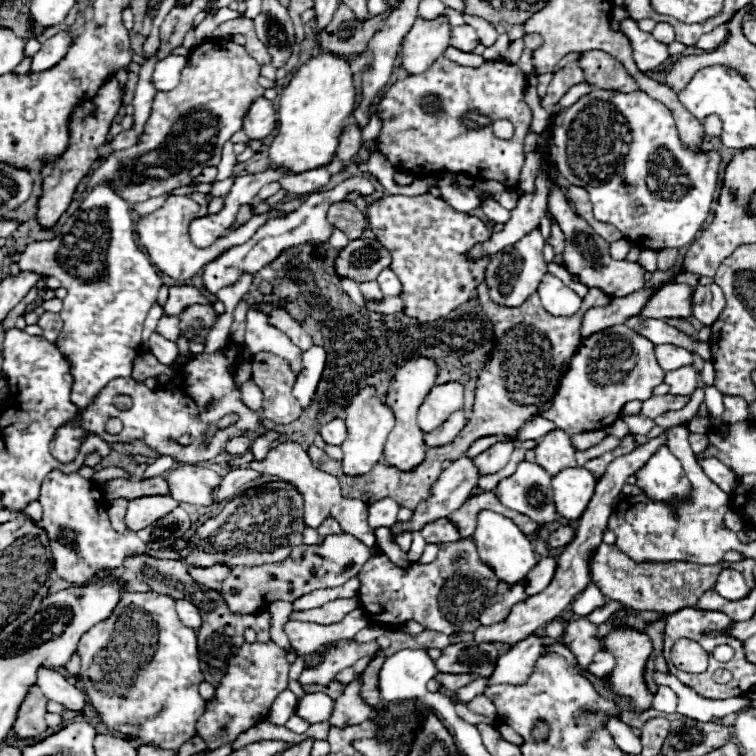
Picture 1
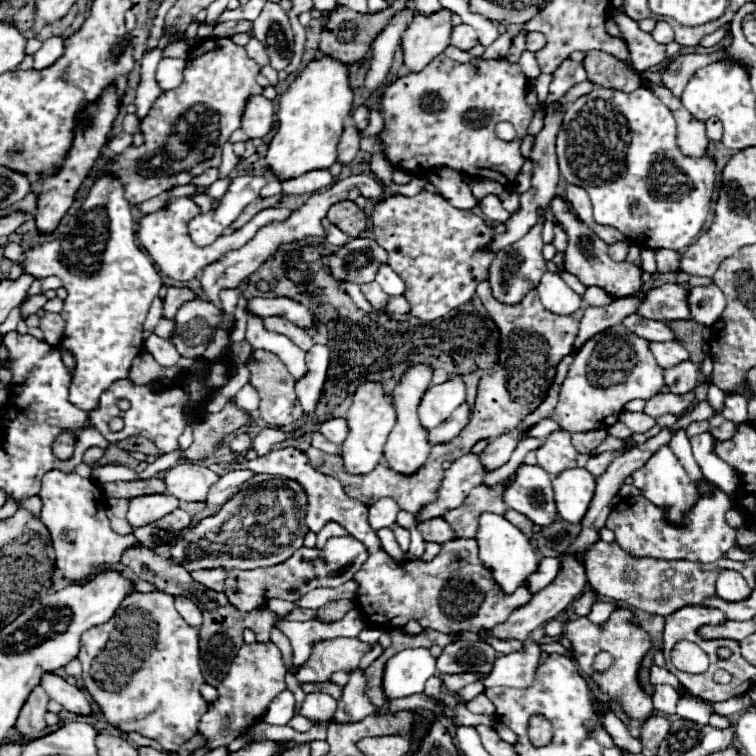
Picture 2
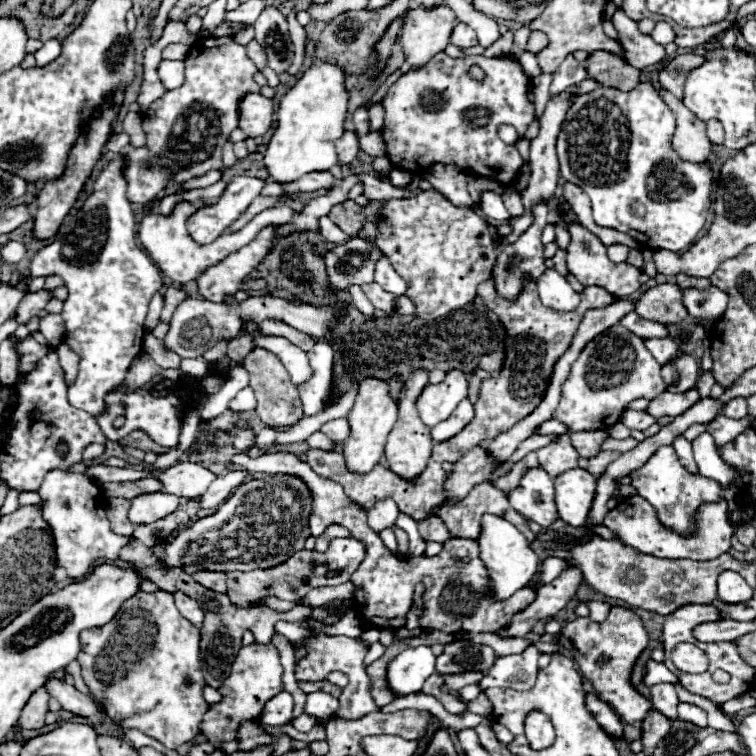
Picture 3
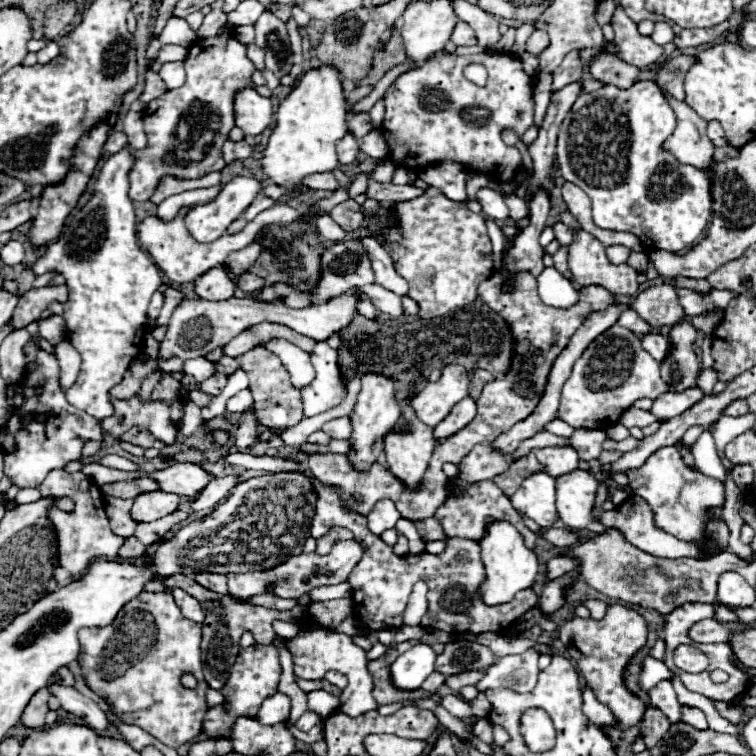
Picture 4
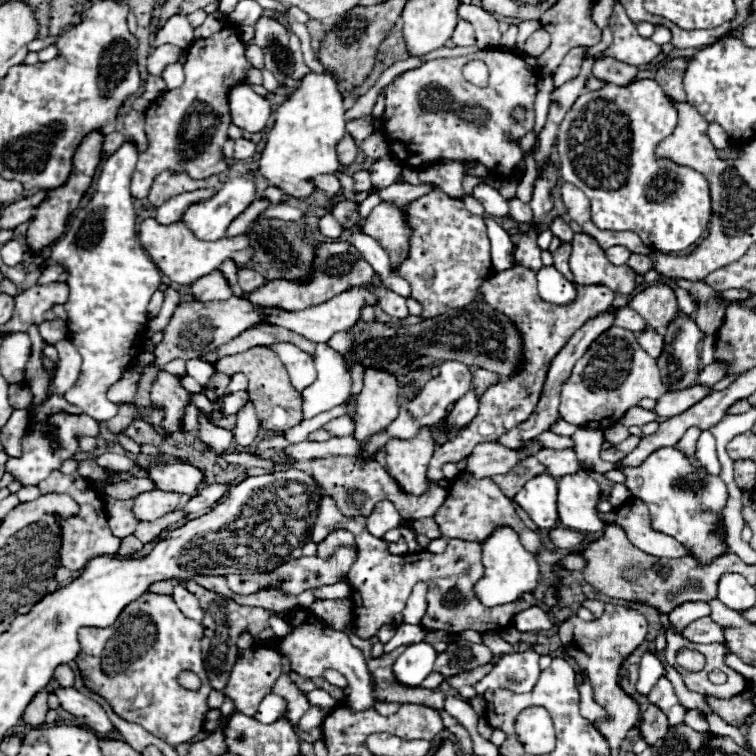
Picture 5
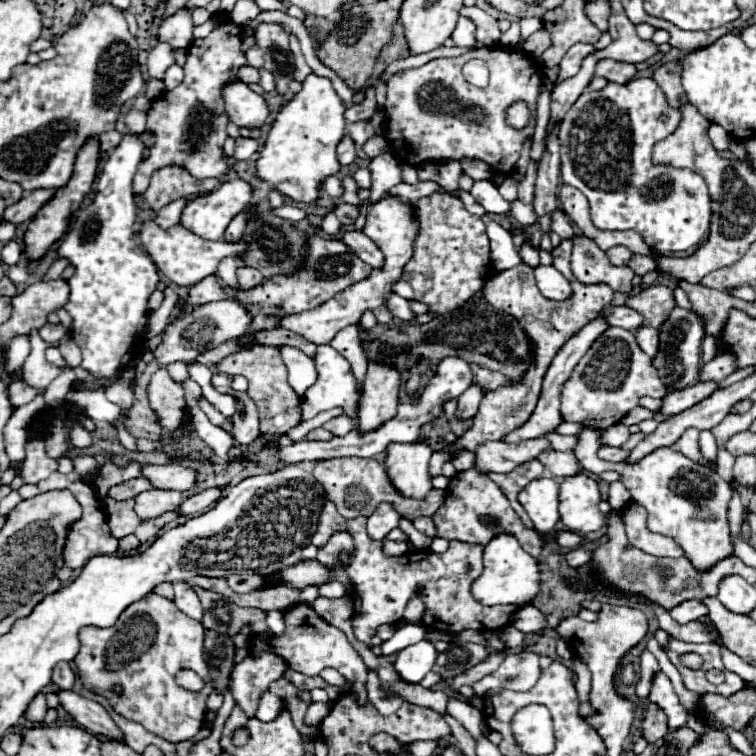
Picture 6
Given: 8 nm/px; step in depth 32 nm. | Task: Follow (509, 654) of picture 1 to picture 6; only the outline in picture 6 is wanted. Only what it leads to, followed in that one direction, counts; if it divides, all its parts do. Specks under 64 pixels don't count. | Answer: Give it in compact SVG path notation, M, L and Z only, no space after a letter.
M522 652L522 654L508 656L492 674L488 674L480 682L472 684L472 688L478 696L482 696L486 690L494 690L494 688L526 692L536 684L538 676L540 676L538 656L532 652Z

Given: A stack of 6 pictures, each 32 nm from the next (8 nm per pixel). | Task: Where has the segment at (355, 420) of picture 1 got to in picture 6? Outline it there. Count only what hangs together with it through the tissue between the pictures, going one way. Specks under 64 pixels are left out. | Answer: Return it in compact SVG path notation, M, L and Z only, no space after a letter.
M372 362L368 366L362 396L358 402L358 428L362 434L380 428L398 412L400 374L390 366Z

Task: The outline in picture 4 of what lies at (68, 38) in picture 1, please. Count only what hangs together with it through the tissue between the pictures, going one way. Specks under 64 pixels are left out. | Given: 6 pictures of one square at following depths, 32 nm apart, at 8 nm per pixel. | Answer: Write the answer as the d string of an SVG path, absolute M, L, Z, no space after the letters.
M52 40L52 42L48 42L42 50L38 50L36 56L38 56L38 64L48 64L48 62L52 62L56 56L60 56L60 46Z

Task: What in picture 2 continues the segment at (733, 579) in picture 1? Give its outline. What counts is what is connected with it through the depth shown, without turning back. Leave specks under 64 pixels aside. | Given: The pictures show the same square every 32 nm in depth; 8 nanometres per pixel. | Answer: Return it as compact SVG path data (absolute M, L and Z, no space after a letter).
M722 570L716 580L716 594L728 602L740 602L750 596L752 588L748 588L746 580L736 570Z

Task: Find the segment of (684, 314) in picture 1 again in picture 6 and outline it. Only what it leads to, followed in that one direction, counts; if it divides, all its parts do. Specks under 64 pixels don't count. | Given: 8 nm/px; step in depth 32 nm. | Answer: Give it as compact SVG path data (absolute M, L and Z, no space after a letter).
M650 286L636 296L630 296L626 300L626 306L636 310L648 326L660 330L662 322L668 318L668 314L676 308L674 294L666 286Z

